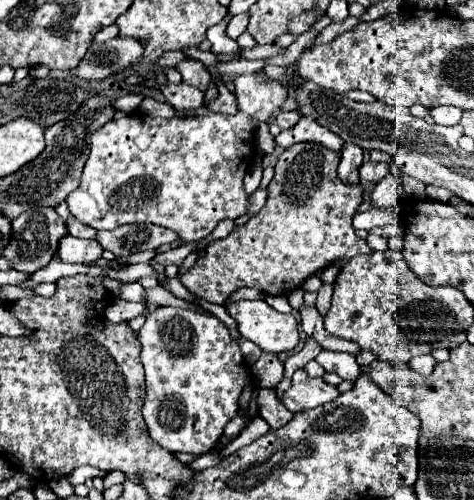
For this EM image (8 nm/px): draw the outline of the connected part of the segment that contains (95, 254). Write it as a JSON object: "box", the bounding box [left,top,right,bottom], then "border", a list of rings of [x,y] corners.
{"box":[58,235,102,263],"border":[[[66,235],[60,241],[58,257],[66,263],[96,263],[102,257],[102,247],[94,239],[78,239],[72,235]]]}

